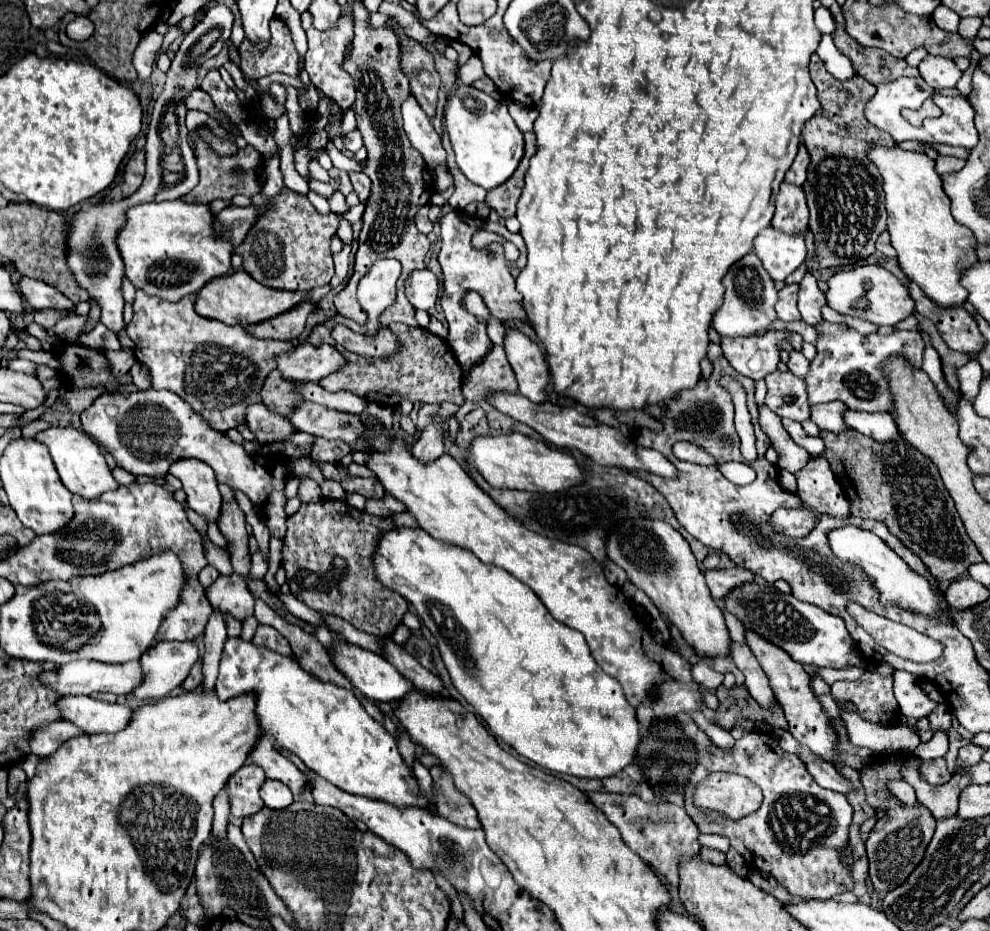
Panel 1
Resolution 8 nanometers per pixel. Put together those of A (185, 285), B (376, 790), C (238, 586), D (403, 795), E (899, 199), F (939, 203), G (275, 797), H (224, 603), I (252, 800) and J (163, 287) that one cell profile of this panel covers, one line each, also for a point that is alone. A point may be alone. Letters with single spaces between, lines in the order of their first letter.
A J
B D
C H
E F
G
I

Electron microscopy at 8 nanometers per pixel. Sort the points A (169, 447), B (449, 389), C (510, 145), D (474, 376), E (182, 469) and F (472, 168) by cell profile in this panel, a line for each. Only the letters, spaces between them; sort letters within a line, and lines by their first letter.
A
B
C F
D
E

